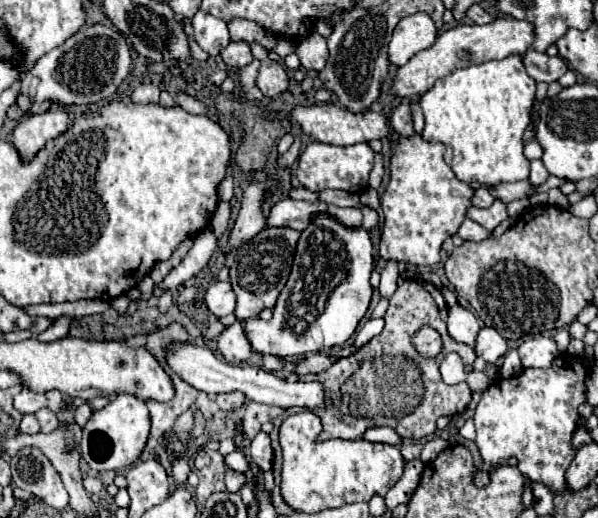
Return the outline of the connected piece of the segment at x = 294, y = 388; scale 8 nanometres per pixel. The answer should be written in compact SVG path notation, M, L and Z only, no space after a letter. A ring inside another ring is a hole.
M171 342L167 346L167 366L181 376L193 388L207 392L209 396L223 394L223 392L241 392L247 400L267 404L267 406L301 406L301 408L325 408L325 388L321 382L287 382L277 378L271 372L265 372L257 366L233 366L217 358L207 346L197 346L191 342Z

